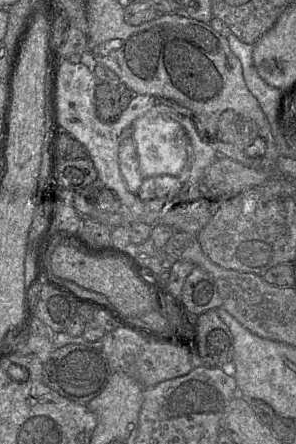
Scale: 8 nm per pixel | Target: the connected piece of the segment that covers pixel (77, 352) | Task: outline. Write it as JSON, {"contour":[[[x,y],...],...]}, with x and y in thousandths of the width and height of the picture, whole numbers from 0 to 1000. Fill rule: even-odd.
{"contour":[[[226,775],[182,786],[162,811],[149,815],[142,858],[206,892],[294,910],[348,878],[375,845],[378,829],[341,786]]]}

